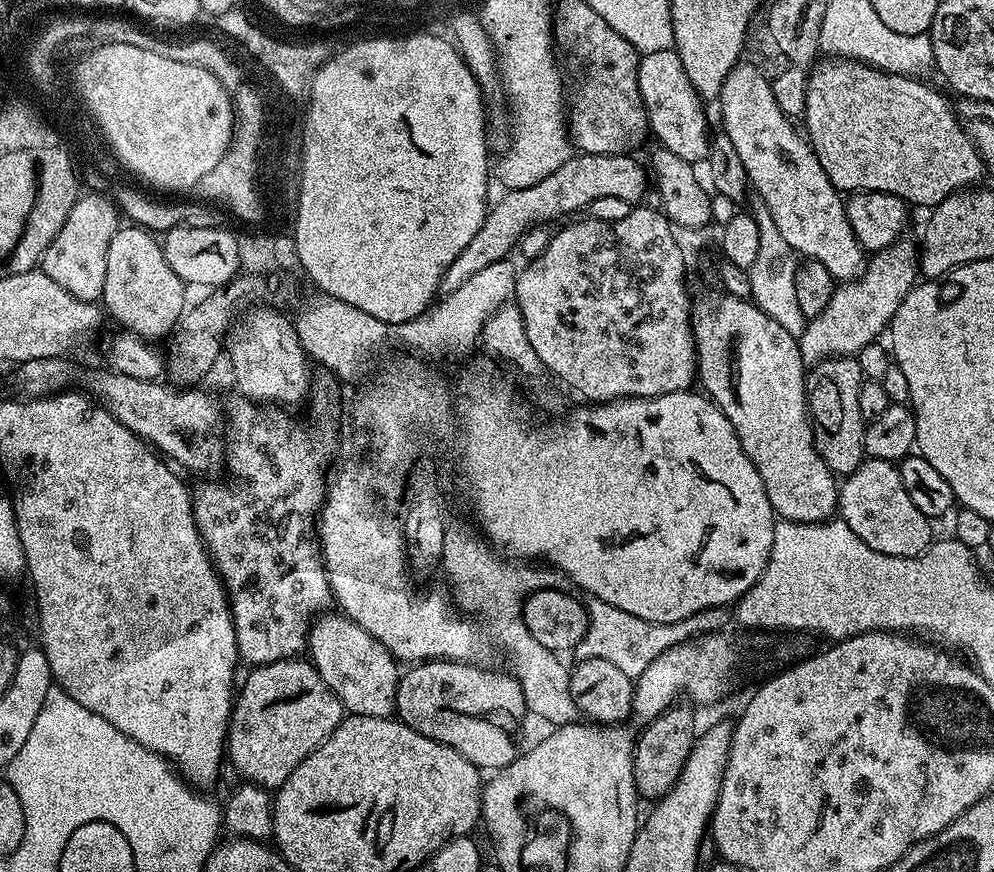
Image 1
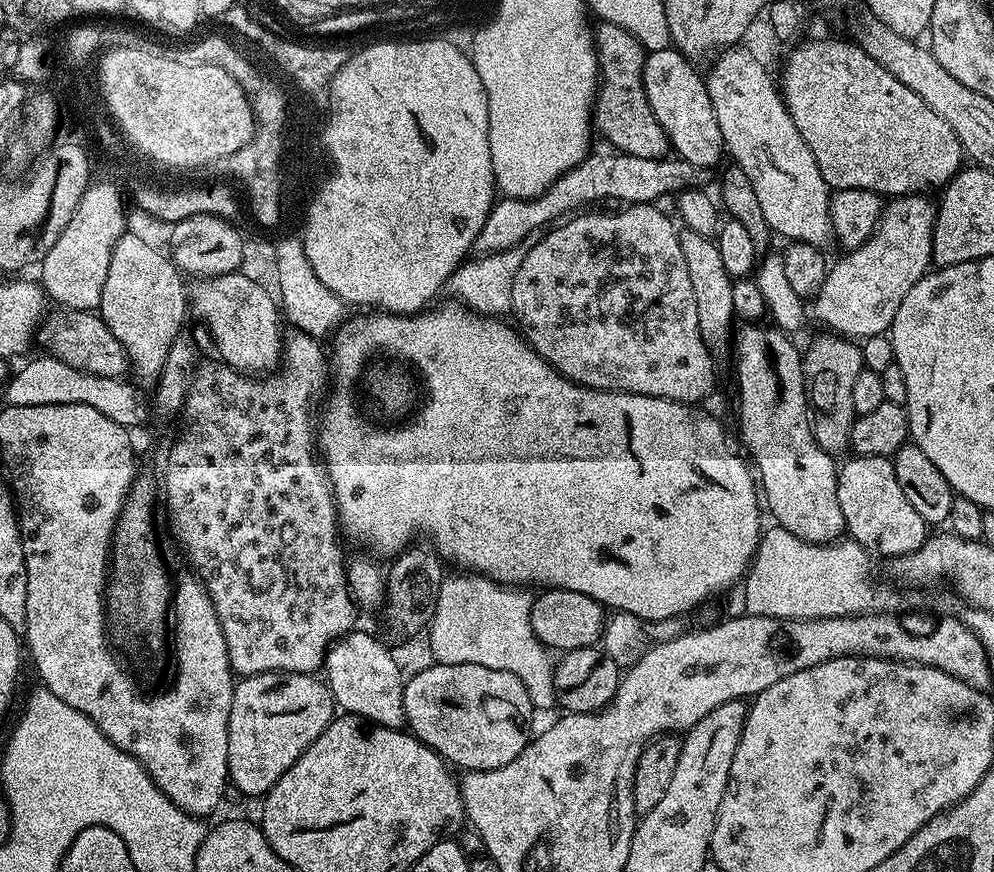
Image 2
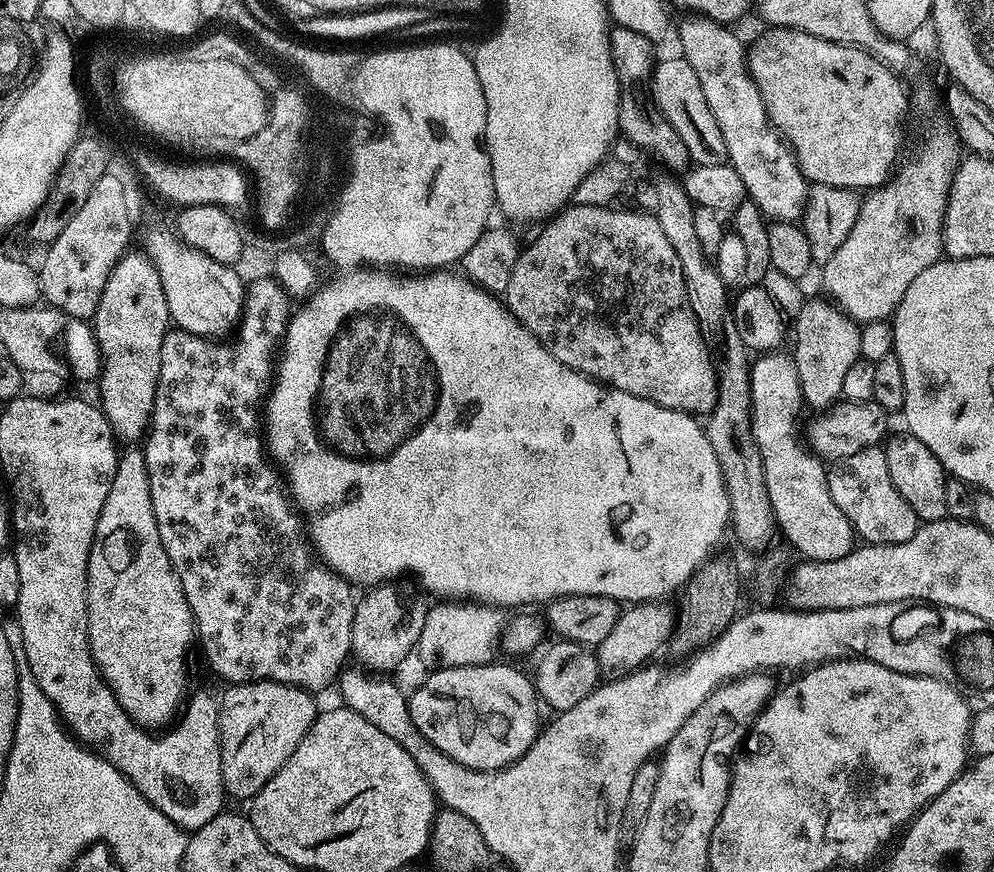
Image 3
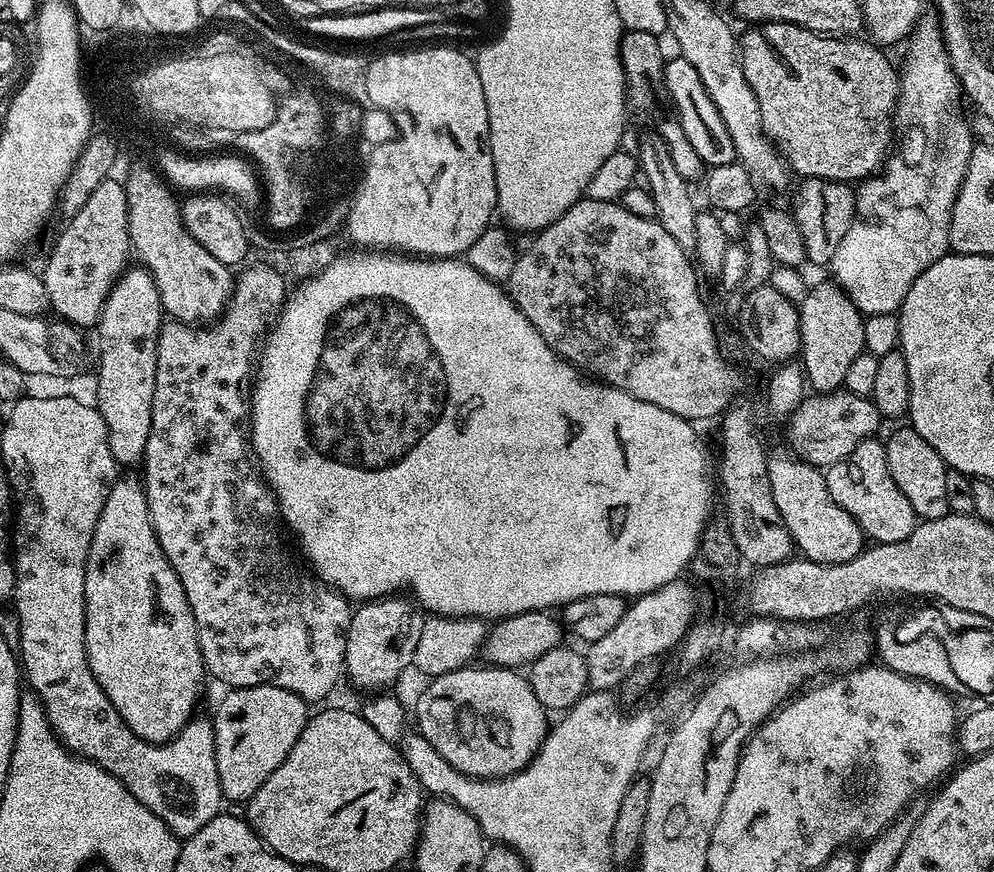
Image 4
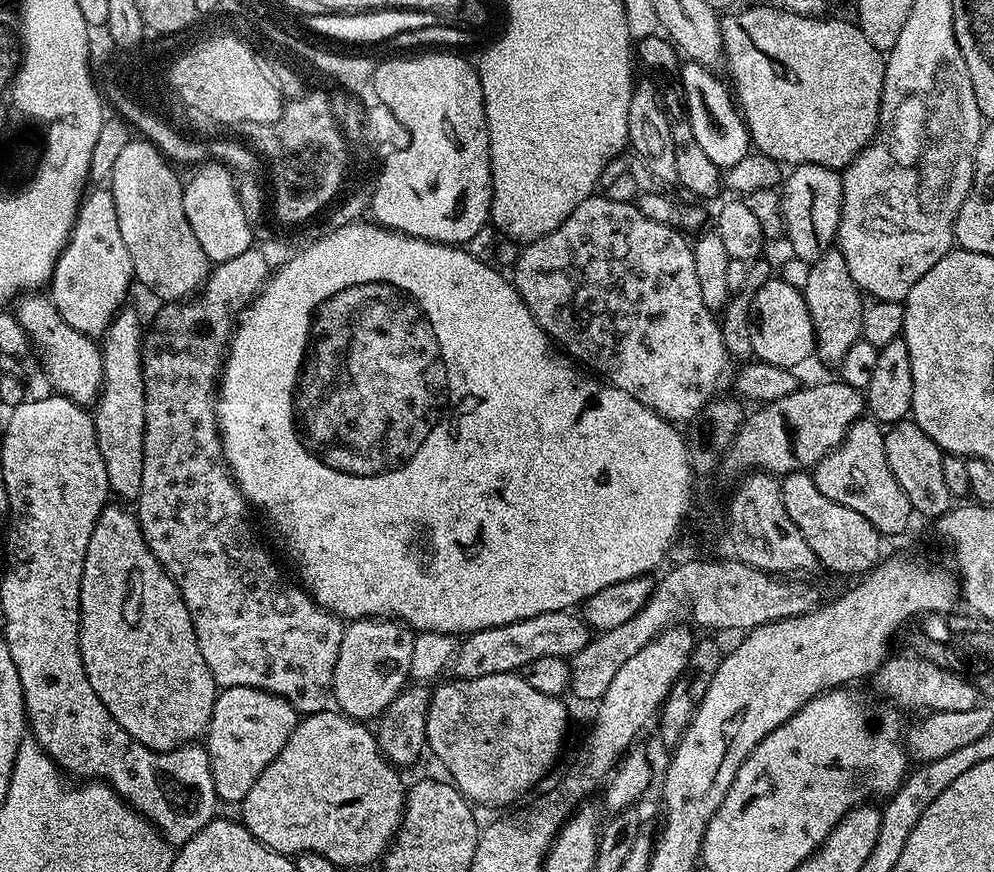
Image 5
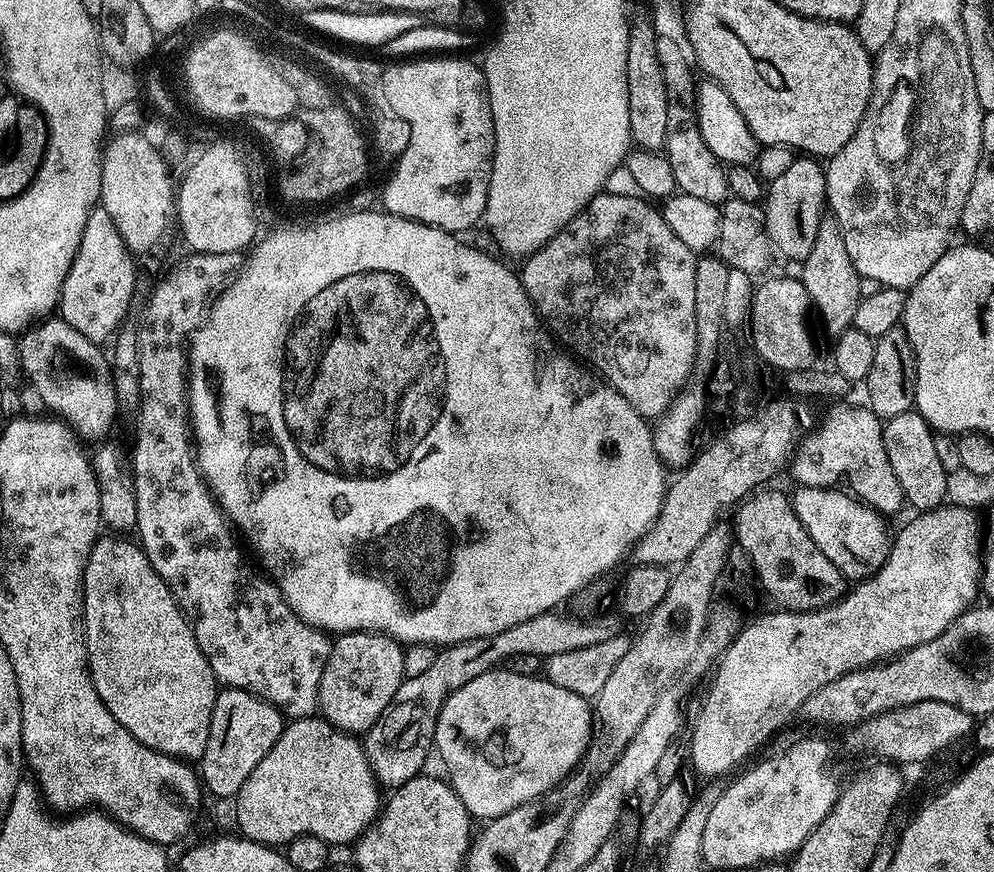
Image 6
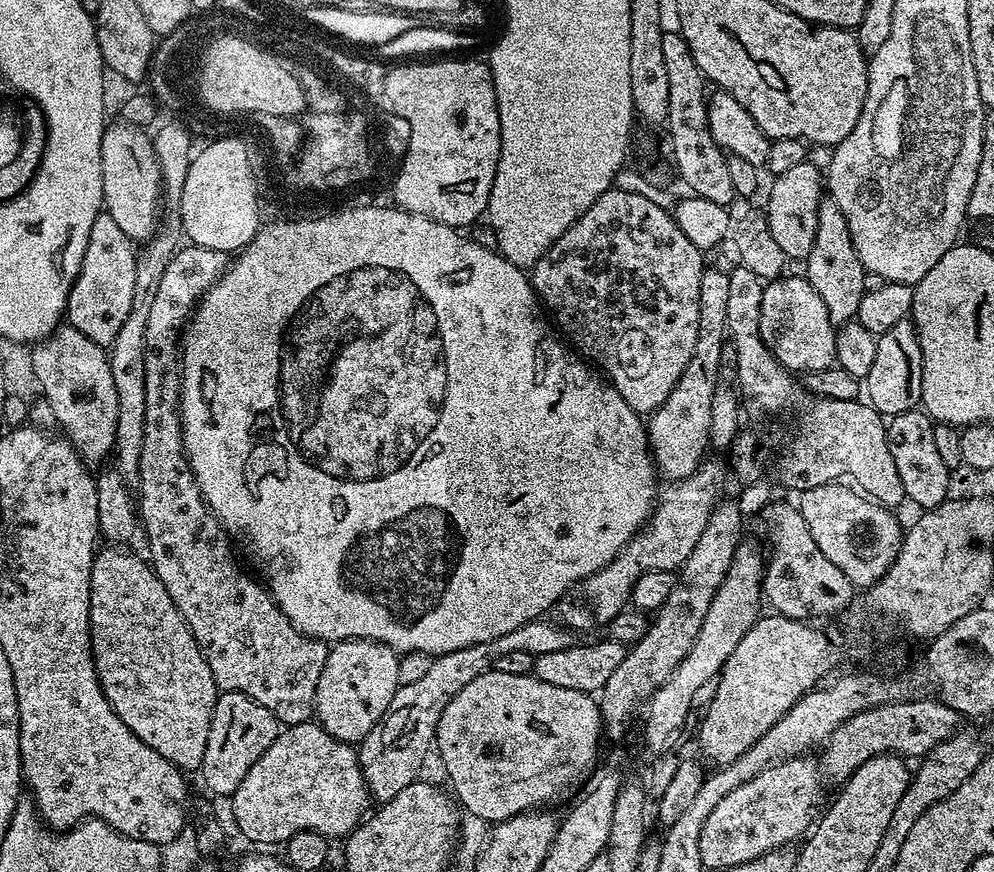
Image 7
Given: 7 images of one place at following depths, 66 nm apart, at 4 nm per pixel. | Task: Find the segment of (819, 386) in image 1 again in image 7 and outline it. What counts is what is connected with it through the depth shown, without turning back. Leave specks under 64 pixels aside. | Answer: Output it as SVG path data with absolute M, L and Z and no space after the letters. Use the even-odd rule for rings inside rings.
M830 198L820 201L818 230L814 234L814 246L810 246L806 267L808 267L806 279L818 292L818 298L826 302L826 314L830 314L830 322L839 326L856 319L858 302L862 302L866 291L866 283L864 284L866 273L854 250L850 228L846 226L846 218Z

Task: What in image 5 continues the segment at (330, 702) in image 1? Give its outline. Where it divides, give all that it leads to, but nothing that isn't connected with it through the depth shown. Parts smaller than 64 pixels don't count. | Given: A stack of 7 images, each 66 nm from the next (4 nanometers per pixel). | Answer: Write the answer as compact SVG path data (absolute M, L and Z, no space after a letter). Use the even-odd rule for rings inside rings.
M250 686L217 691L206 733L210 774L214 778L217 801L239 805L246 794L250 794L250 786L258 782L258 774L278 758L278 750L286 746L286 738L290 738L297 723L296 708L278 694Z

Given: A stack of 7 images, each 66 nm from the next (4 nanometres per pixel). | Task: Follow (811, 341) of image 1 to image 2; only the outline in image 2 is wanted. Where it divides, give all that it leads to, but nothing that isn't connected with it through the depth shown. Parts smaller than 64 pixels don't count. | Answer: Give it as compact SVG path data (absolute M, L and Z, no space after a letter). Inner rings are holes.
M909 194L889 199L880 213L880 225L872 237L862 247L851 249L837 264L829 267L820 295L815 297L810 308L811 315L813 312L817 322L825 324L829 333L845 338L867 338L883 336L891 329L894 314L898 314L898 306L902 306L902 298L910 294L910 286L924 277L932 264L932 231L936 225L937 205L933 201L931 204L928 198L924 194Z

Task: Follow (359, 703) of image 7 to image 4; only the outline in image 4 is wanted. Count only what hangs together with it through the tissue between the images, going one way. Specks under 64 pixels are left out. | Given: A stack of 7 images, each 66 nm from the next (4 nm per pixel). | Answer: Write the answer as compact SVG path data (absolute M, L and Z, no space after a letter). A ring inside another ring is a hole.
M399 595L383 597L361 603L353 611L350 630L346 638L346 658L344 671L347 679L352 679L360 688L388 690L392 683L407 668L413 667L414 650L418 638L422 638L425 617L421 609L411 599Z

